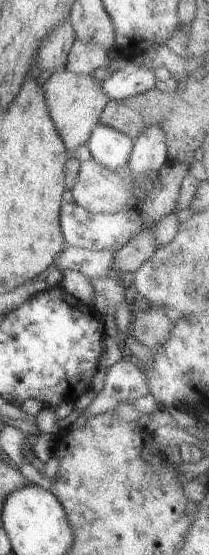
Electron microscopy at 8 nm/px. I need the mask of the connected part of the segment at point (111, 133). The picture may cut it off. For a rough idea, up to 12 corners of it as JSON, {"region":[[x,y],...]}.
{"region":[[95,123],[85,142],[91,157],[116,170],[133,140]]}

